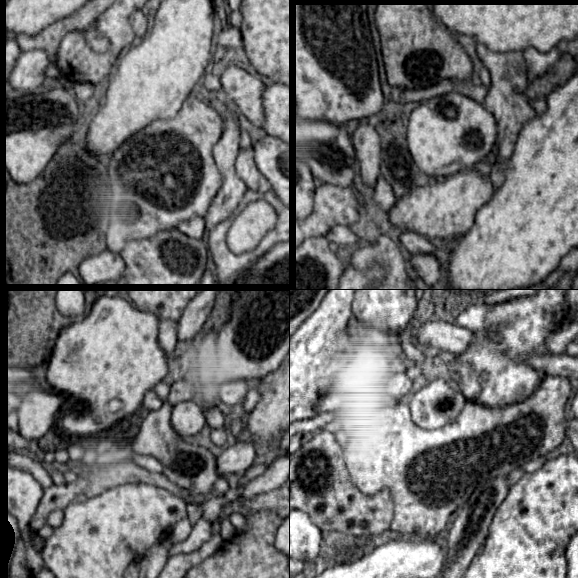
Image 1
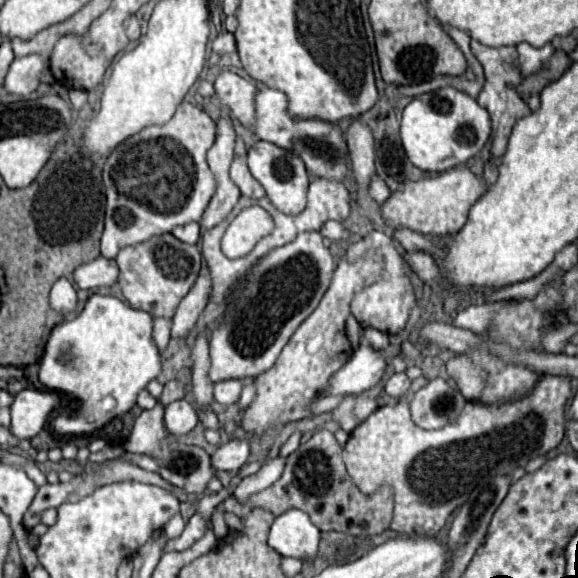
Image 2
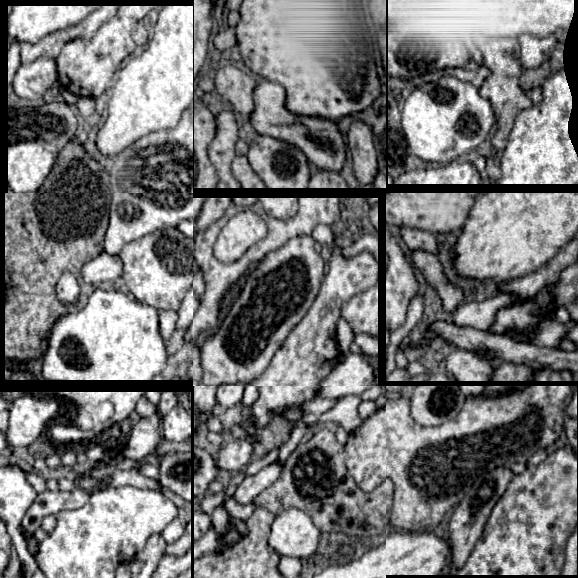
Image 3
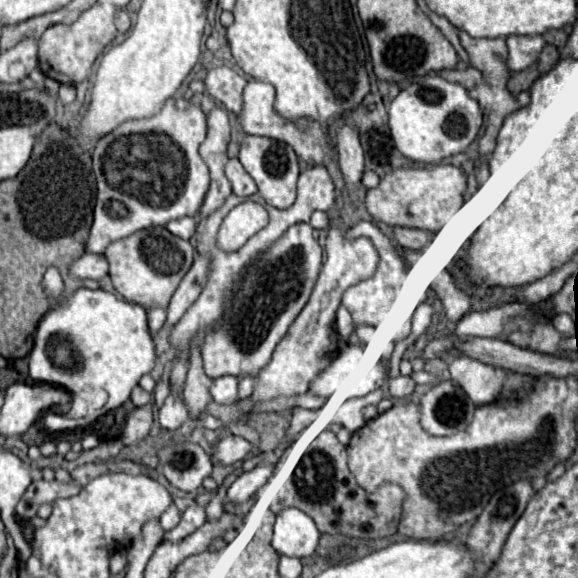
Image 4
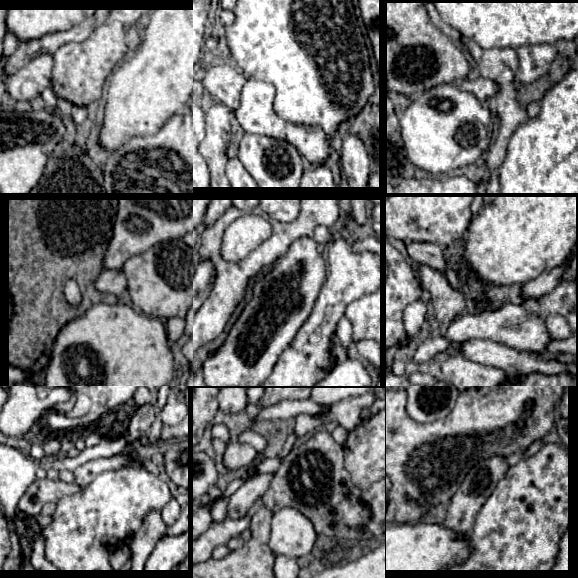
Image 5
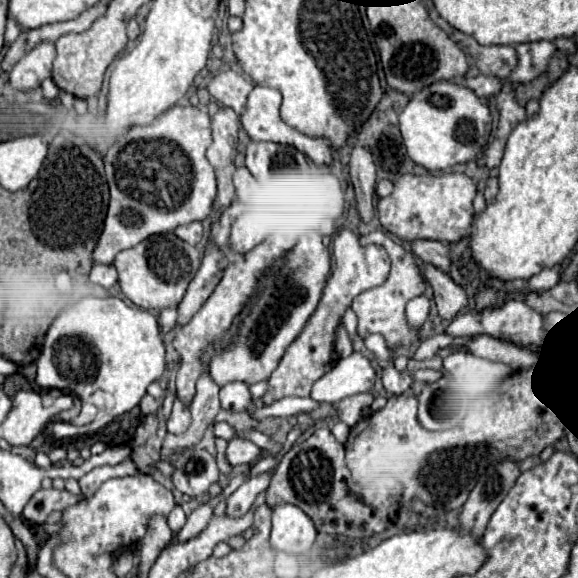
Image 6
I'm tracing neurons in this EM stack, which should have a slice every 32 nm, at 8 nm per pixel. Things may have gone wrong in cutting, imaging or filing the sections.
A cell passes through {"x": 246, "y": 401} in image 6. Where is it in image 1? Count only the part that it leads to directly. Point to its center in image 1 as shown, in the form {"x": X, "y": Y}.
{"x": 229, "y": 394}

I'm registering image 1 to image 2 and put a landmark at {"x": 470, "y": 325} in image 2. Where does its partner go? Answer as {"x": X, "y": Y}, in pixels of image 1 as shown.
{"x": 471, "y": 325}

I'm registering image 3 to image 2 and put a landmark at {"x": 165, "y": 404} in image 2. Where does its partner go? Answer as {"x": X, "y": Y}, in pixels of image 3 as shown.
{"x": 163, "y": 410}

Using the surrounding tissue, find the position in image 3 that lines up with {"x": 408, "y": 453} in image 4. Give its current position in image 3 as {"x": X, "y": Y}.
{"x": 401, "y": 444}

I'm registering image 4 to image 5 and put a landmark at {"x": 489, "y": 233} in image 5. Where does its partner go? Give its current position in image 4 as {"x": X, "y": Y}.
{"x": 498, "y": 235}

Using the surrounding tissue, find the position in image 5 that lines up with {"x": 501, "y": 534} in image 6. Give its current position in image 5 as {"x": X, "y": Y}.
{"x": 491, "y": 526}

